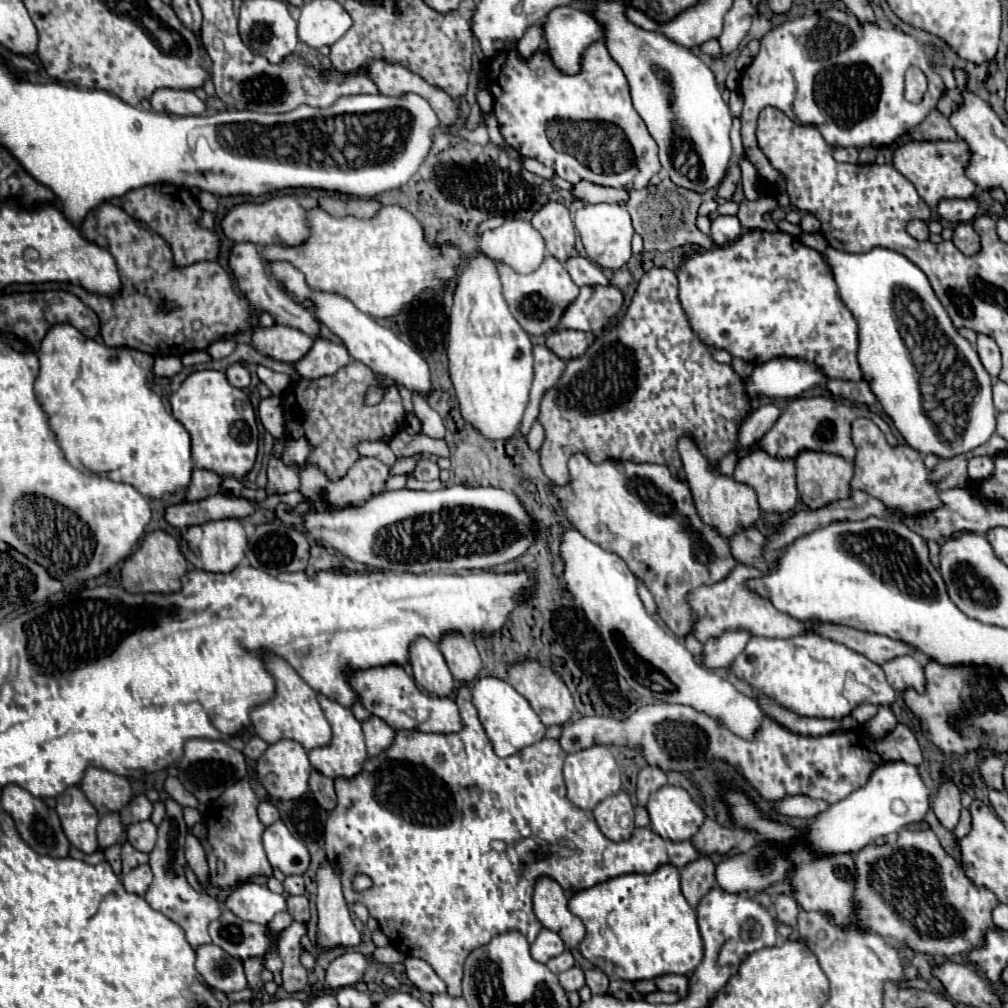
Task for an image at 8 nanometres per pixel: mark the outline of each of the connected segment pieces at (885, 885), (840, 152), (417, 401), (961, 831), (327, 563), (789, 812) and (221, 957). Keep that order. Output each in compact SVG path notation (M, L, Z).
M905 828L897 832L895 840L885 842L883 846L869 844L855 854L857 866L857 886L853 892L855 912L853 918L859 926L865 926L885 938L891 938L913 952L923 952L931 956L955 956L967 954L985 944L987 930L997 926L991 920L991 912L999 906L997 896L985 886L969 882L965 870L949 856L939 844L931 828Z
M835 146L835 148L833 148L833 158L835 158L837 162L857 164L857 148L839 148L839 146Z
M413 394L413 404L415 404L417 418L421 418L421 434L433 436L433 438L443 438L445 426L443 426L441 416L419 394Z
M963 808L963 814L961 814L959 824L957 824L957 828L953 830L953 834L955 834L957 838L963 838L963 836L969 832L969 828L971 828L971 814L969 814L967 808Z
M313 544L311 546L311 558L309 558L309 566L305 568L305 574L309 574L309 578L313 578L313 574L317 574L317 570L337 570L341 572L345 566L341 562L341 558L337 554L329 554L325 548Z
M797 794L793 798L781 798L781 802L773 802L773 808L777 810L777 814L789 816L789 818L805 818L805 820L823 812L827 806L829 806L827 802L805 798L803 794Z
M205 944L195 948L197 954L197 972L203 976L205 984L227 992L229 988L229 978L237 978L237 974L243 974L243 962L239 958L233 958L231 954L225 954L219 946Z

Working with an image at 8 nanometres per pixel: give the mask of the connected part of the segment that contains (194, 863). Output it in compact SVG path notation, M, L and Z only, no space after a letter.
M189 834L187 836L187 844L185 844L185 856L187 856L187 862L191 866L191 870L199 876L199 882L203 886L207 886L207 876L209 876L209 868L207 868L207 856L205 856L205 850L201 846L201 842Z

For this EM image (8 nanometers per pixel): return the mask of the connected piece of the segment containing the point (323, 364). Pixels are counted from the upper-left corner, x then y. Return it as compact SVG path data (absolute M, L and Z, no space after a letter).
M317 338L309 354L295 364L297 374L305 378L321 378L335 374L339 368L349 364L351 356L343 344L335 344L325 338Z

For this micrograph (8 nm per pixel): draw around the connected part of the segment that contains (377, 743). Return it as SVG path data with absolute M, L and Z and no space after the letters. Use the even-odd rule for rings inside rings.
M369 716L367 720L361 722L361 726L363 726L369 756L377 756L379 752L383 752L385 748L391 746L391 742L395 738L395 730L387 722L383 722L381 718Z

